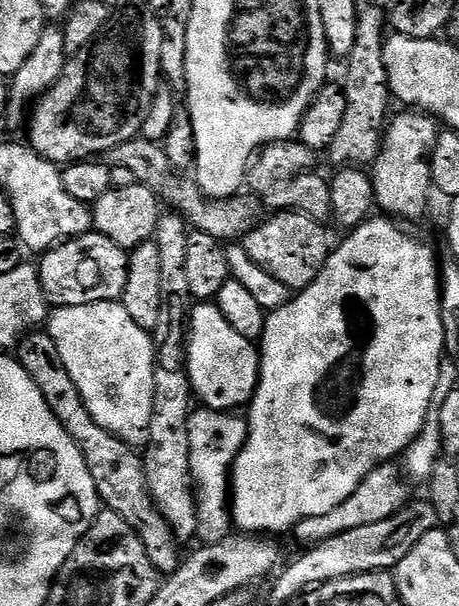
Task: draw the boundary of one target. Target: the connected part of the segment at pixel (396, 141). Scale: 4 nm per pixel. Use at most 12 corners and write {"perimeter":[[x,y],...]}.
{"perimeter":[[392,115],[369,175],[378,211],[419,220],[440,121]]}

